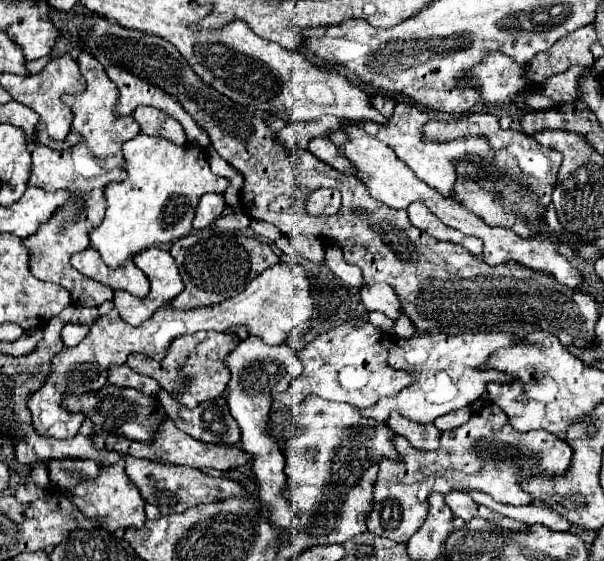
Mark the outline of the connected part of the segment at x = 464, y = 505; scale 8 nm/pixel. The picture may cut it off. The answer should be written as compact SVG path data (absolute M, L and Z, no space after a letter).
M464 491L448 493L446 495L446 505L452 509L452 513L456 517L462 517L464 521L470 521L474 517L484 517L484 519L490 519L494 523L502 523L502 527L506 527L506 529L512 529L516 525L516 521L512 521L510 517L502 517L496 511L490 511L484 505L474 503Z

